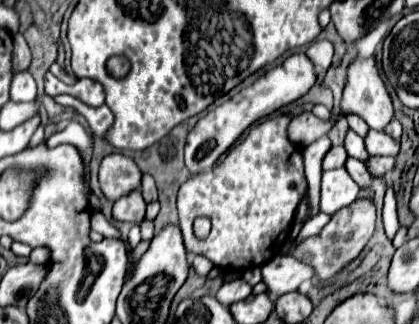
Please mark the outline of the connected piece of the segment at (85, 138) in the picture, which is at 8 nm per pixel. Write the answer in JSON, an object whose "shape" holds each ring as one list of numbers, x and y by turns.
{"shape":[[72,121,64,131,54,133,46,139,46,147,56,147,56,143,70,143,74,145,86,165,86,175,88,175,88,163,90,163,90,155,92,155,92,135,76,121]]}

